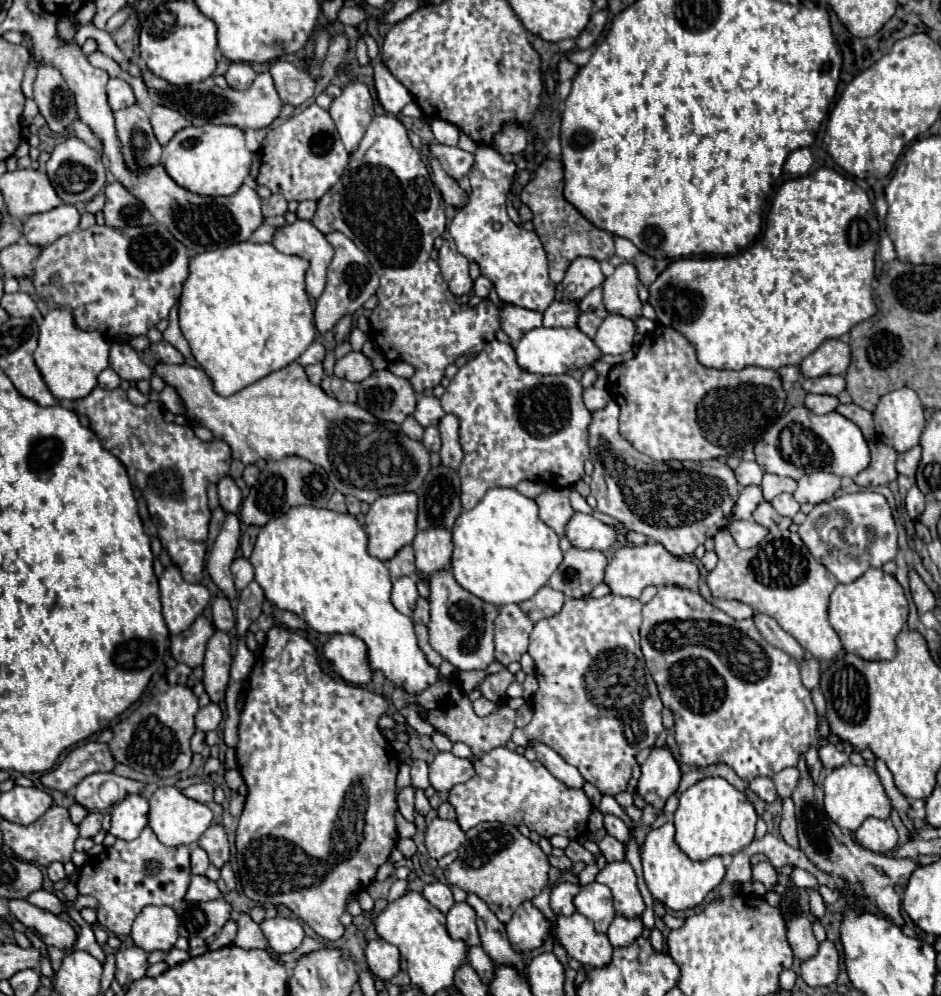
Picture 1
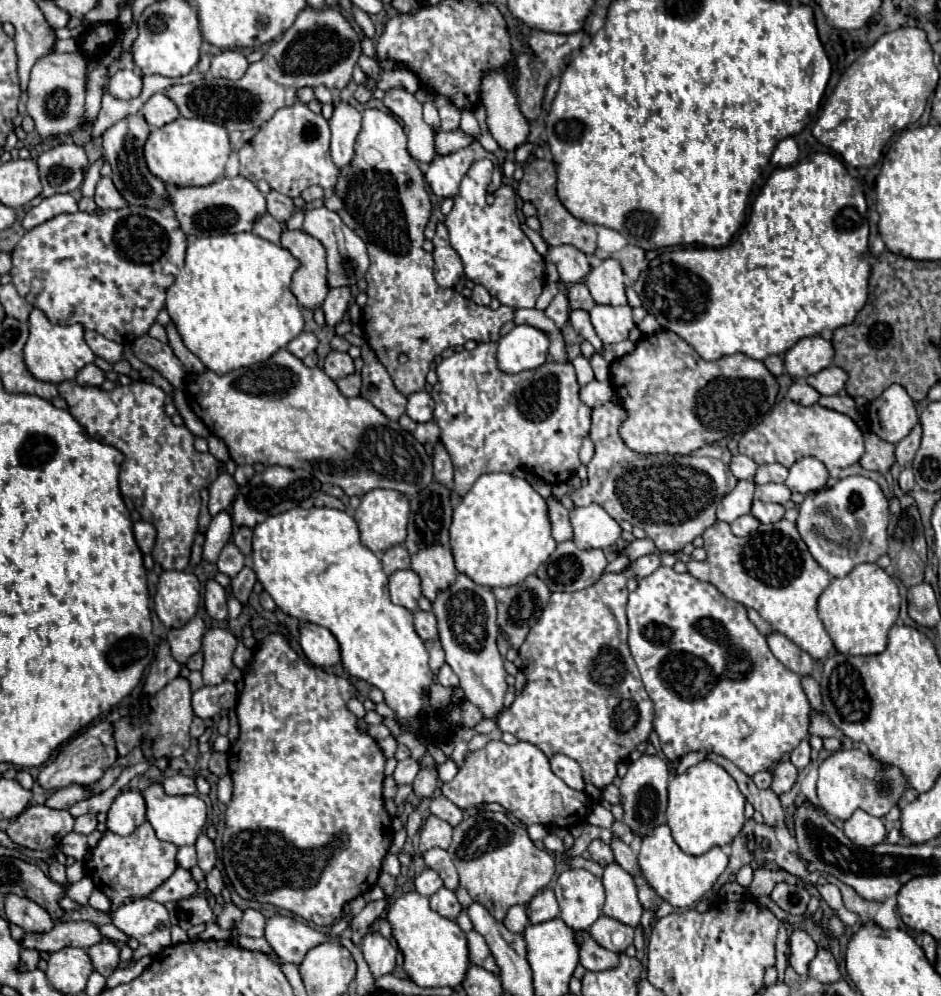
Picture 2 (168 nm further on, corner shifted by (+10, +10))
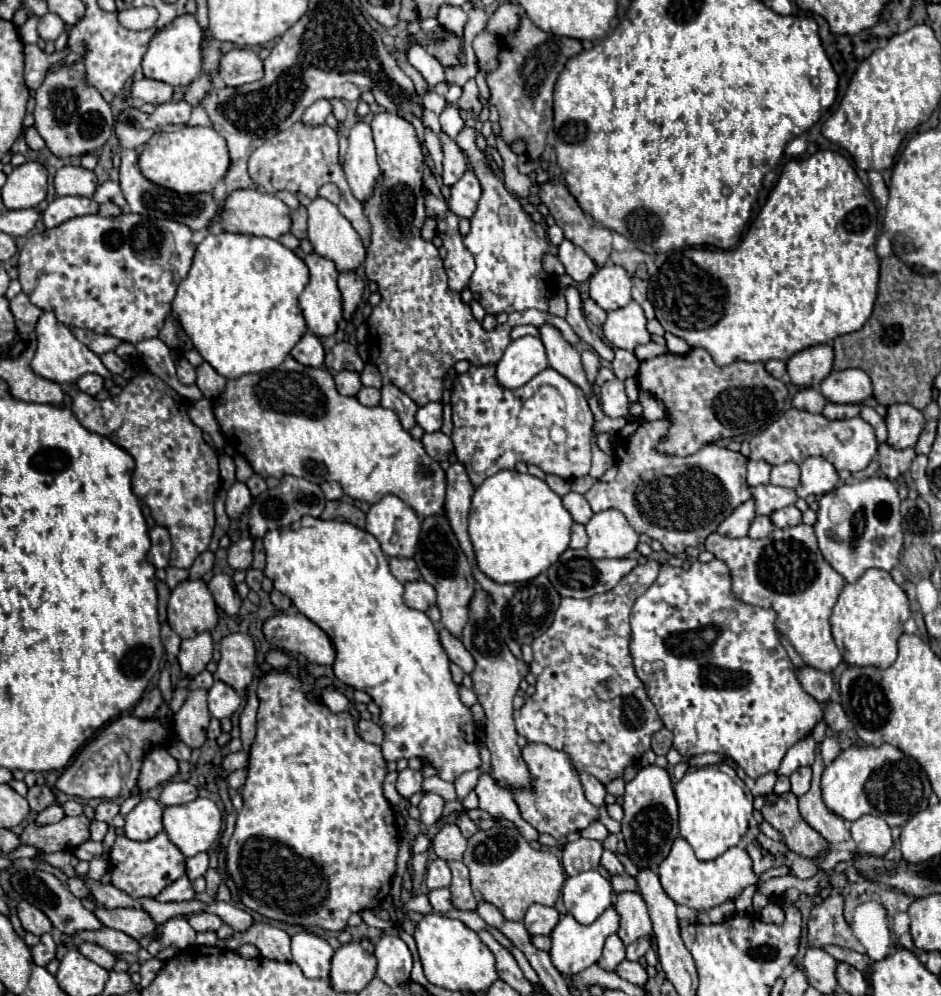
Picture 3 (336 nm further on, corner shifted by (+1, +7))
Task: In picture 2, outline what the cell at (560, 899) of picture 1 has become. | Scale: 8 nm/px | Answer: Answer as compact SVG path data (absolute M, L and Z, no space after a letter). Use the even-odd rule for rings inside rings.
M546 889L540 891L528 905L526 905L526 915L530 919L530 923L544 923L550 919L556 919L560 915L560 907L558 901L554 897L554 891Z

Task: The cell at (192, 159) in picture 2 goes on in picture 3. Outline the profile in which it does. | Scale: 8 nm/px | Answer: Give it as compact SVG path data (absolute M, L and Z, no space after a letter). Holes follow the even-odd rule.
M183 126L175 132L155 132L139 156L141 172L155 184L179 194L211 194L231 166L227 140L213 126Z

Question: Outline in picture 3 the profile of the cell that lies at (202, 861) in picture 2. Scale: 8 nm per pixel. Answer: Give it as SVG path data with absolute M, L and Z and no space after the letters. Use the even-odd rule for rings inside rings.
M209 868L207 874L205 874L205 880L207 880L207 894L215 898L217 888L219 888L219 884L221 884L221 874L219 874L219 870L217 870L217 868Z

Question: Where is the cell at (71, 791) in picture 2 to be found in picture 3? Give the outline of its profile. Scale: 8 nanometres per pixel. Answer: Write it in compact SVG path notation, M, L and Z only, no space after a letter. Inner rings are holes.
M53 804L53 806L45 808L43 812L39 812L35 820L37 820L37 824L49 824L49 822L59 822L63 816L65 816L65 812L63 812L63 806L59 806L59 804Z

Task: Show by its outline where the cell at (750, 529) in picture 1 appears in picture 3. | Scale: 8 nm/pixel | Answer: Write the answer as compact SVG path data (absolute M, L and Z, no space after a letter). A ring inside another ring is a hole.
M755 516L755 520L751 522L751 528L749 528L749 536L751 538L763 538L771 530L773 530L773 524L771 524L771 520L767 516Z

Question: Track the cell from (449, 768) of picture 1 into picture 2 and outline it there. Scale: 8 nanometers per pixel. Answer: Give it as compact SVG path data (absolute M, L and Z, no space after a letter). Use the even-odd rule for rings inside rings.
M420 769L420 773L416 775L416 779L412 783L414 795L420 799L430 799L436 793L436 787L438 787L436 769Z

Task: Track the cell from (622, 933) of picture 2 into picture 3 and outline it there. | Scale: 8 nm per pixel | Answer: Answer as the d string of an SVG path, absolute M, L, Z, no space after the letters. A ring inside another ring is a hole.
M611 934L607 940L605 940L605 948L603 948L603 956L599 960L601 968L607 968L607 970L615 970L617 964L621 960L625 960L625 944L623 940L617 936L617 934Z

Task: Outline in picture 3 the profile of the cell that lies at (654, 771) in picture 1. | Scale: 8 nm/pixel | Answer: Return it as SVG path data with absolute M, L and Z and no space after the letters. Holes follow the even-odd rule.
M655 764L645 766L637 772L637 776L627 782L625 796L623 796L623 820L621 820L621 832L627 844L627 852L637 868L651 868L657 872L659 860L667 856L671 850L673 840L679 836L677 828L677 800L673 792L671 776L665 768L659 768Z

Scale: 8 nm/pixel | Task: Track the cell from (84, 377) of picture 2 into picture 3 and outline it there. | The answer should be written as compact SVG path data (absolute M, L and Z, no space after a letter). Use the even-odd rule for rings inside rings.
M85 374L85 376L81 376L77 380L77 386L83 392L87 392L89 396L95 396L95 394L99 394L103 390L103 378L99 374Z

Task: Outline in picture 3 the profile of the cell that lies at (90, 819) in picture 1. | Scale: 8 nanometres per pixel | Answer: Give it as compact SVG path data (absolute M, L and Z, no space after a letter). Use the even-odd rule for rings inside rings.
M93 820L93 822L91 822L91 828L89 828L89 832L91 832L91 840L101 842L101 840L103 840L103 836L107 834L107 830L109 830L109 824L107 824L107 822Z

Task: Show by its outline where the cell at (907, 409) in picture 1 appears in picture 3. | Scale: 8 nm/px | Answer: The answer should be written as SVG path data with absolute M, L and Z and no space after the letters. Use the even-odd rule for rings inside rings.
M891 404L887 408L887 418L885 418L887 430L889 430L889 438L887 444L891 448L909 448L917 442L923 426L925 426L925 418L921 414L921 410L913 408L911 404Z

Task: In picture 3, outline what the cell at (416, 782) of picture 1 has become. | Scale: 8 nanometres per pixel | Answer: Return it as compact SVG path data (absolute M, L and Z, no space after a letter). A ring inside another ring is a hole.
M405 768L399 772L399 778L397 778L397 792L403 796L403 798L411 798L413 794L421 792L423 790L423 774L421 770L411 770L411 768Z

